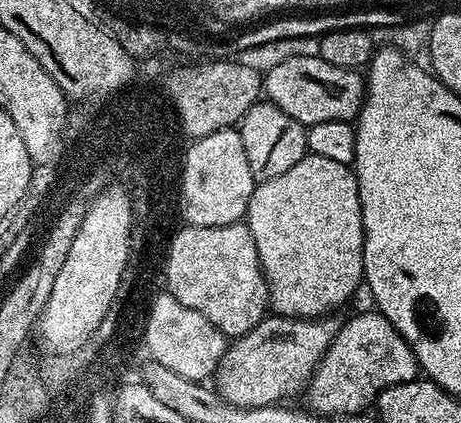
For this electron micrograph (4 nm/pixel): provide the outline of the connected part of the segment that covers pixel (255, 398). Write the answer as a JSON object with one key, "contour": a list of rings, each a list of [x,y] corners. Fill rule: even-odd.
{"contour":[[[276,313],[261,319],[255,329],[251,329],[245,335],[236,336],[226,346],[225,355],[218,364],[215,372],[215,390],[222,395],[231,405],[236,407],[272,407],[289,401],[292,395],[297,395],[306,390],[309,380],[313,378],[314,371],[321,363],[321,359],[327,353],[327,349],[333,344],[339,328],[338,321],[333,317],[320,319],[296,319]]]}

